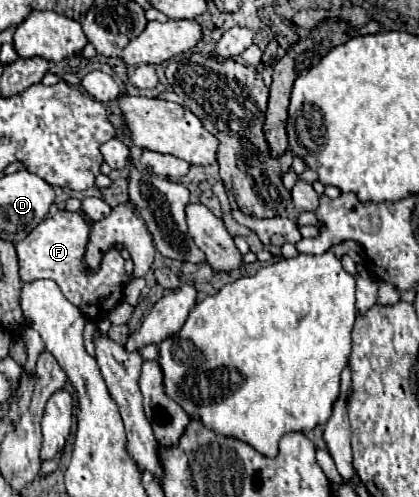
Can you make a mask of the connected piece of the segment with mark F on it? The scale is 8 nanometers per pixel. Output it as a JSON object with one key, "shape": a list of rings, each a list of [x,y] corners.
{"shape":[[[58,211],[52,217],[46,217],[38,223],[26,239],[16,245],[18,263],[20,263],[20,277],[24,283],[32,283],[36,279],[52,279],[58,283],[64,297],[76,305],[88,321],[100,321],[110,315],[124,299],[124,289],[130,283],[130,275],[124,269],[124,259],[118,249],[110,249],[104,255],[104,263],[96,273],[90,273],[84,265],[84,251],[88,245],[88,231],[90,225],[82,213],[68,213]]]}

